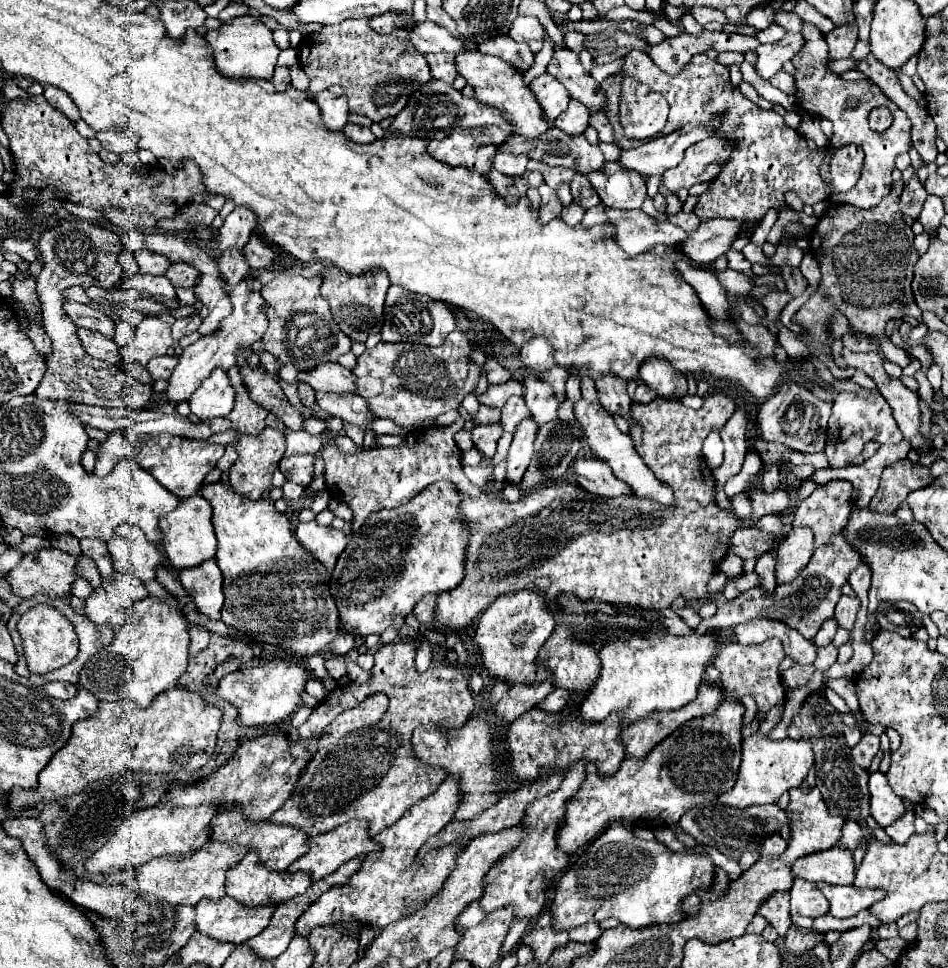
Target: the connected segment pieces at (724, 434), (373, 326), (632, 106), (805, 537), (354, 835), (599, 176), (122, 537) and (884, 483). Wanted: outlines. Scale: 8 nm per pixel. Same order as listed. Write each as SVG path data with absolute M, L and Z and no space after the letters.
M737 409L721 429L721 439L725 445L725 463L713 471L717 489L723 489L729 477L741 471L747 453L747 423L749 423L747 413L743 409Z
M329 265L323 273L325 281L321 287L323 297L331 305L333 319L337 321L339 329L349 337L357 341L367 341L369 335L379 333L383 325L383 301L389 289L389 275L383 273L381 269L373 269L369 273L361 275L349 275L343 273L343 269L337 269L335 265Z
M623 77L621 95L621 125L629 139L651 139L667 122L669 105L663 95L653 92L647 85Z
M791 527L777 549L777 583L791 583L813 555L813 531Z
M349 821L345 825L339 825L337 829L329 831L329 833L321 833L317 837L311 837L311 849L299 857L295 863L289 865L289 871L309 871L313 881L319 881L327 875L331 875L337 867L341 867L343 863L347 863L349 859L357 857L357 855L367 855L373 853L377 849L377 843L373 841L371 833L369 833L369 825L365 825L365 821Z
M605 161L605 169L599 169L597 173L583 173L599 193L601 201L611 209L641 209L647 197L643 177L631 169L621 169L621 165L613 161Z
M119 525L107 541L113 559L113 569L129 571L141 581L155 579L155 567L161 565L161 553L155 543L149 543L137 525Z
M897 463L887 465L881 475L879 491L869 503L869 507L877 513L893 515L901 507L901 503L905 503L905 497L911 491L921 489L923 485L929 485L929 483L923 483L919 473L897 473Z

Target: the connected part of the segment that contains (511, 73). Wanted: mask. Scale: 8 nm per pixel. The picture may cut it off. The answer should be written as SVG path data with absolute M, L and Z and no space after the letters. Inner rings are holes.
M465 51L457 55L457 73L463 75L467 83L473 85L475 97L481 103L499 107L507 113L507 119L513 123L517 135L523 135L527 139L537 139L553 127L549 121L545 121L541 105L533 97L533 91L529 89L529 85L523 81L523 73L513 69L513 65L505 63L503 59L493 55L483 55L479 51Z

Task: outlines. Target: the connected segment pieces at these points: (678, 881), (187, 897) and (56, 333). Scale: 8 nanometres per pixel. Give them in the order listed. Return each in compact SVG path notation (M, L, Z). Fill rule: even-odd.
M615 821L605 829L591 845L585 847L581 857L577 857L575 865L561 877L559 887L553 899L553 927L557 931L565 931L589 921L603 919L619 919L629 927L647 927L653 923L677 923L685 917L681 909L681 901L697 891L707 891L715 881L715 863L711 857L699 857L695 853L675 853L659 841L643 841L637 839L623 823Z
M207 841L197 853L185 857L185 861L169 861L169 857L159 857L157 861L149 861L137 869L139 891L145 895L155 895L157 901L177 905L197 905L203 897L217 899L225 895L225 873L237 861L247 855L249 849L241 845L225 845L219 841Z
M73 217L69 221L63 221L59 227L53 227L51 231L43 233L39 239L39 251L43 257L43 269L35 277L35 289L41 301L43 327L51 337L53 345L51 355L47 357L47 373L39 383L35 395L41 399L65 399L101 407L127 407L135 411L141 409L149 401L153 389L135 381L117 365L89 357L81 347L81 339L77 337L77 325L69 321L69 315L63 309L67 301L63 297L63 291L67 287L81 285L83 289L87 289L95 285L111 289L121 283L123 267L117 259L123 251L121 239L115 233L103 229L101 225Z

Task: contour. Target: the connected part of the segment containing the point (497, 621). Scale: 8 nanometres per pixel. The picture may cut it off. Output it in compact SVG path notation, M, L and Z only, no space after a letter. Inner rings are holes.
M523 589L521 593L497 597L497 601L481 615L473 641L479 645L483 665L493 677L507 679L513 685L537 685L549 679L549 673L545 673L545 669L537 669L537 653L545 639L553 633L553 629L555 619L549 605L541 601L541 593L529 593L529 589Z

